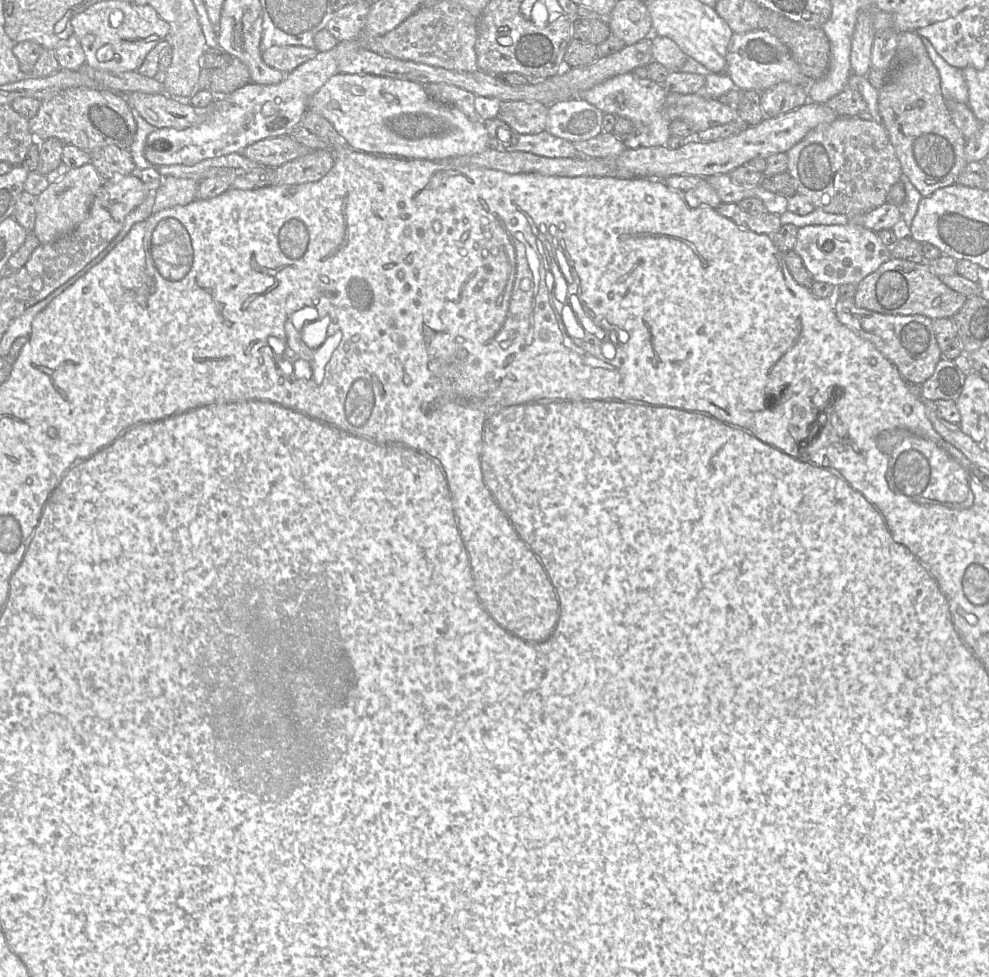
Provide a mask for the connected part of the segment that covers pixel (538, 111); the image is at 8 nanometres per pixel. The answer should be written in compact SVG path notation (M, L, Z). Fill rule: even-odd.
M504 101L497 118L520 134L538 134L546 130L548 107L537 101Z

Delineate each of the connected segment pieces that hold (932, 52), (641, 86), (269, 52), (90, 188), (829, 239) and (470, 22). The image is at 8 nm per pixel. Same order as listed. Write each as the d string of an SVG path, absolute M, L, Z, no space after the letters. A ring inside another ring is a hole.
M921 37L928 55L940 75L940 87L945 101L968 104L968 87L962 70L948 64L926 37Z
M633 72L611 77L589 90L579 98L596 106L604 114L627 118L633 124L633 132L624 140L626 149L639 147L664 146L671 136L671 121L663 115L663 107L668 92L663 85L646 78L642 79Z
M271 46L262 51L262 60L268 66L287 74L317 54L316 48L305 46Z
M90 162L69 169L62 178L49 186L37 196L35 226L32 233L40 244L53 242L74 230L87 216L92 201L105 180Z
M848 222L845 225L806 225L798 228L793 250L801 257L803 264L816 282L829 283L835 287L843 284L858 285L867 275L891 258L890 248L878 238L876 232Z
M448 1L426 4L395 29L368 41L364 47L381 56L441 67L459 72L478 71L475 43L478 17Z

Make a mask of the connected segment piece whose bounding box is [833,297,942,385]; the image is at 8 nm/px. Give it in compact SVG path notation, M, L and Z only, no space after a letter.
M835 297L833 309L837 319L861 338L871 342L911 385L922 385L929 379L942 358L933 330L933 320L924 315L890 315L855 305L853 299Z

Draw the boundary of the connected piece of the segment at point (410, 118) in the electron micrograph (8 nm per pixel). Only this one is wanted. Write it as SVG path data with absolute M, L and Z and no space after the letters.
M337 73L308 101L307 111L321 115L355 150L408 159L448 160L478 154L489 146L486 123L471 121L454 106L440 103L420 83L367 74Z

